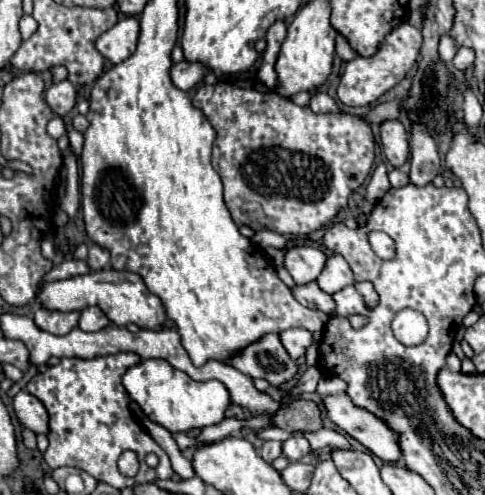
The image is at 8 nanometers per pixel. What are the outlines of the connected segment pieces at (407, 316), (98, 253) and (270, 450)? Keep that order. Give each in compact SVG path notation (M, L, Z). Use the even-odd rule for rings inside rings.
M401 310L393 320L393 334L405 346L421 344L427 332L429 332L427 320L417 310Z
M93 244L89 248L89 258L87 258L87 264L93 272L99 272L99 270L105 270L109 266L109 250Z
M269 440L269 442L265 442L263 444L263 448L261 448L261 458L265 460L265 462L273 462L275 458L279 458L281 456L281 442L273 442L273 440Z

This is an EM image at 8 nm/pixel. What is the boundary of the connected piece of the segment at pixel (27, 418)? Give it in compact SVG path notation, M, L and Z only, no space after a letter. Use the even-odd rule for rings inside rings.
M21 390L15 398L13 398L13 410L19 418L19 422L33 430L35 434L47 434L47 422L49 416L45 412L45 406L29 392Z

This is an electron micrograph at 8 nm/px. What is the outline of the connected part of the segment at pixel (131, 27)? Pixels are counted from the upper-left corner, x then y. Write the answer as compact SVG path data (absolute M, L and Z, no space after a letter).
M127 16L123 20L119 20L111 30L107 30L105 34L99 36L97 50L109 62L119 64L135 52L137 38L139 38L139 18Z

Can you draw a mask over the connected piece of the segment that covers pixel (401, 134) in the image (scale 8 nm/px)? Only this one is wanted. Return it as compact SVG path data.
M389 120L381 124L381 146L387 162L393 168L401 168L409 156L407 130L399 120Z

